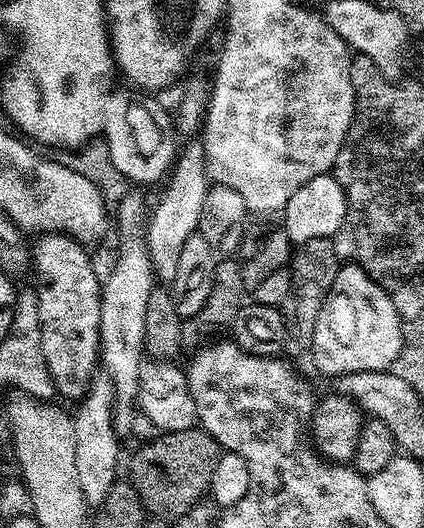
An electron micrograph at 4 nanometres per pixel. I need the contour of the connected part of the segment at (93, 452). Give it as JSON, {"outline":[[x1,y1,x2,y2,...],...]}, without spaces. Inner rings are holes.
{"outline":[[97,376,92,379,90,388,79,401,78,410,74,412,78,482,83,498,92,508,100,506,118,480,116,470,120,454,120,436,113,427,114,405,113,382,106,376]]}

